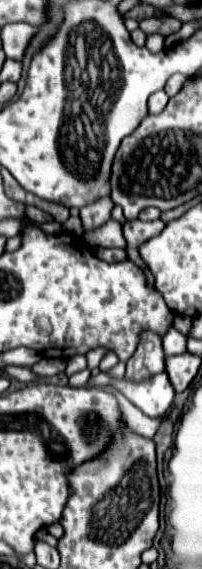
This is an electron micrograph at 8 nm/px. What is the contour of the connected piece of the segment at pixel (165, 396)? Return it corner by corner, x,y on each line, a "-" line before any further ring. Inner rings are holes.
101,372
97,376
91,376
88,384
91,386
111,386
111,388
119,390
143,414
147,414
151,418
163,416
175,396
175,390
173,390
169,376
165,372
149,376
141,382
133,382
127,378
111,378
109,374

